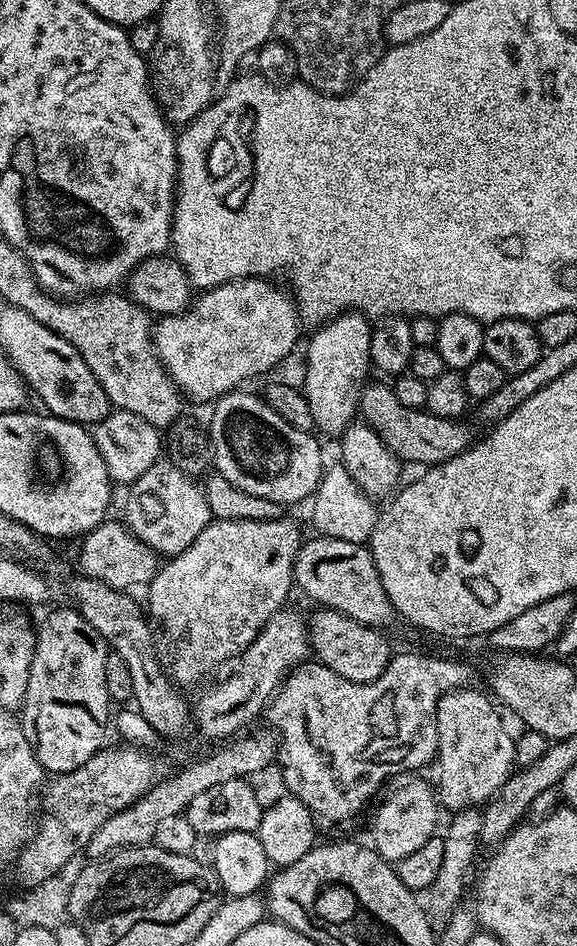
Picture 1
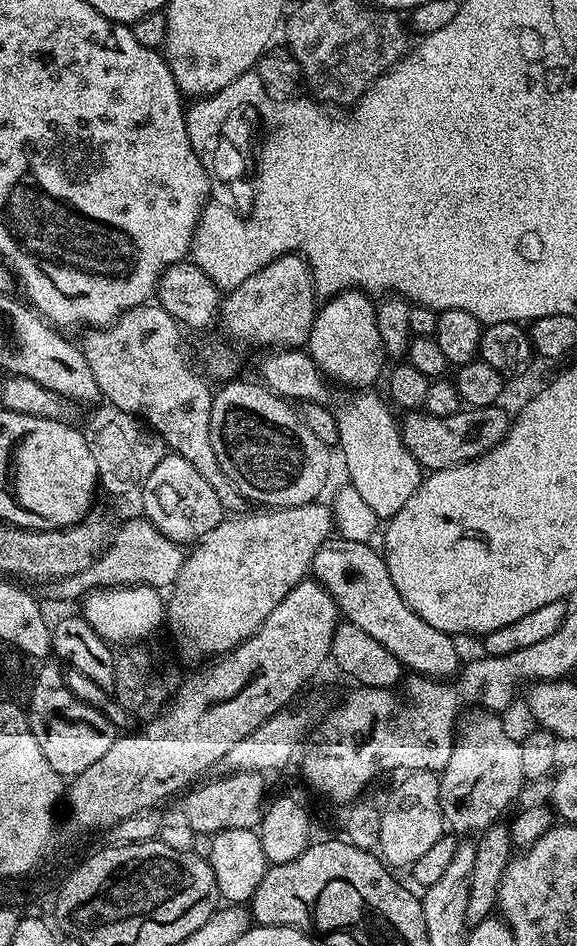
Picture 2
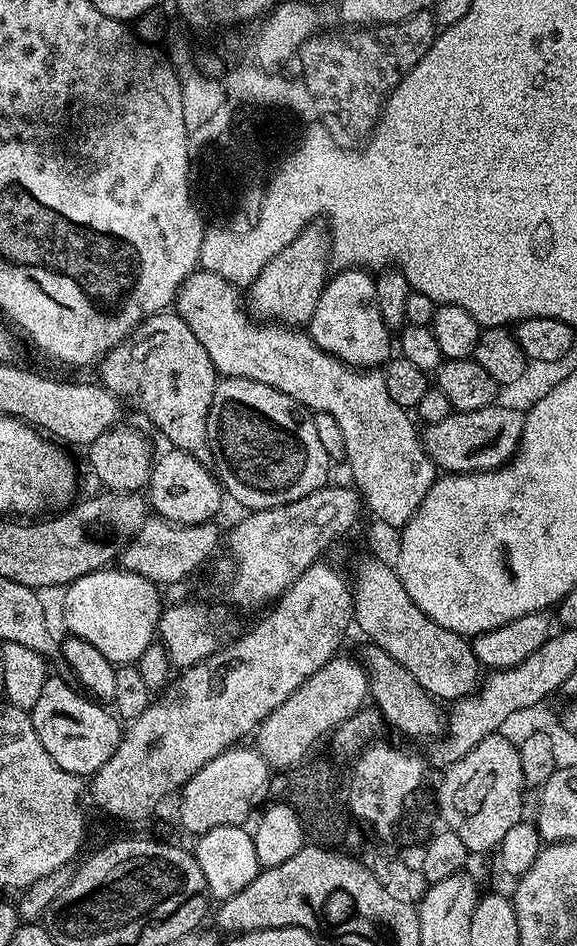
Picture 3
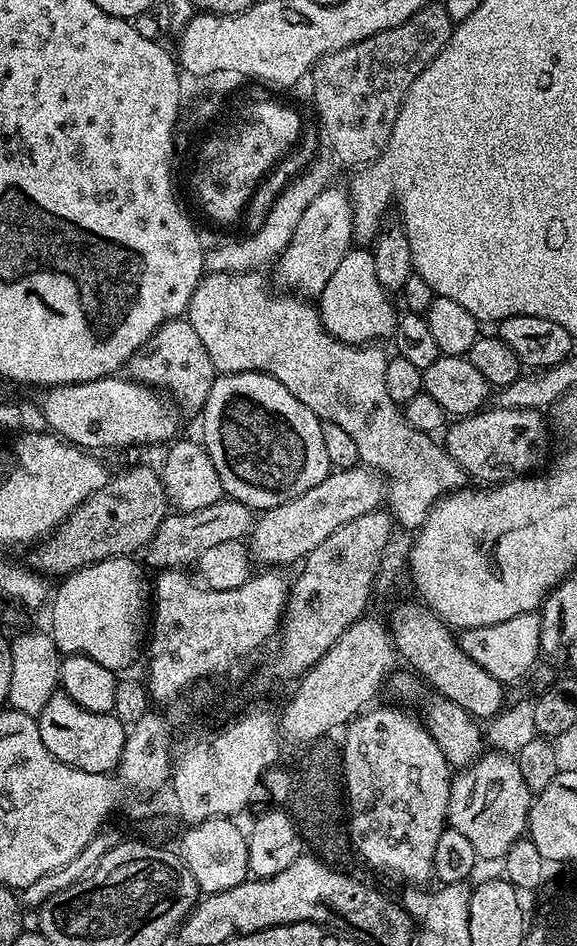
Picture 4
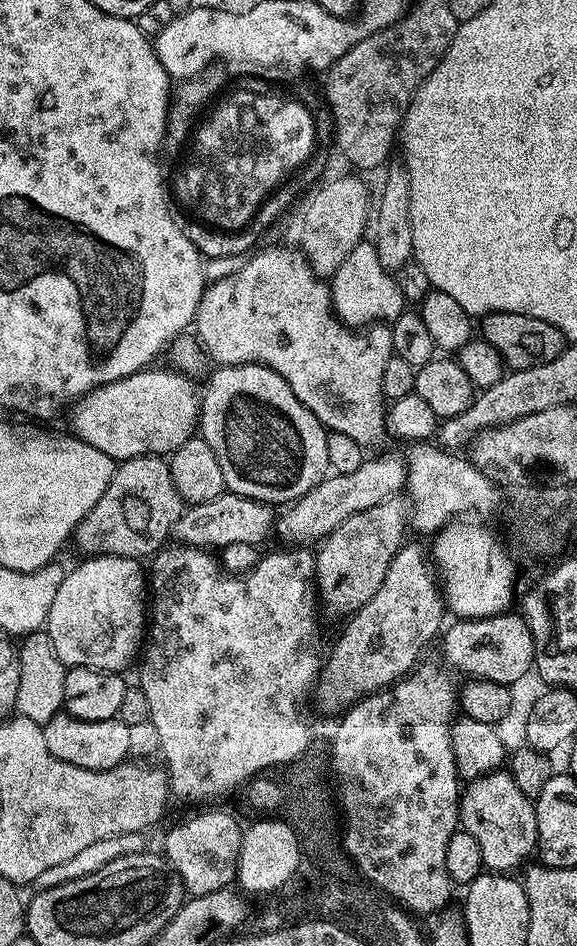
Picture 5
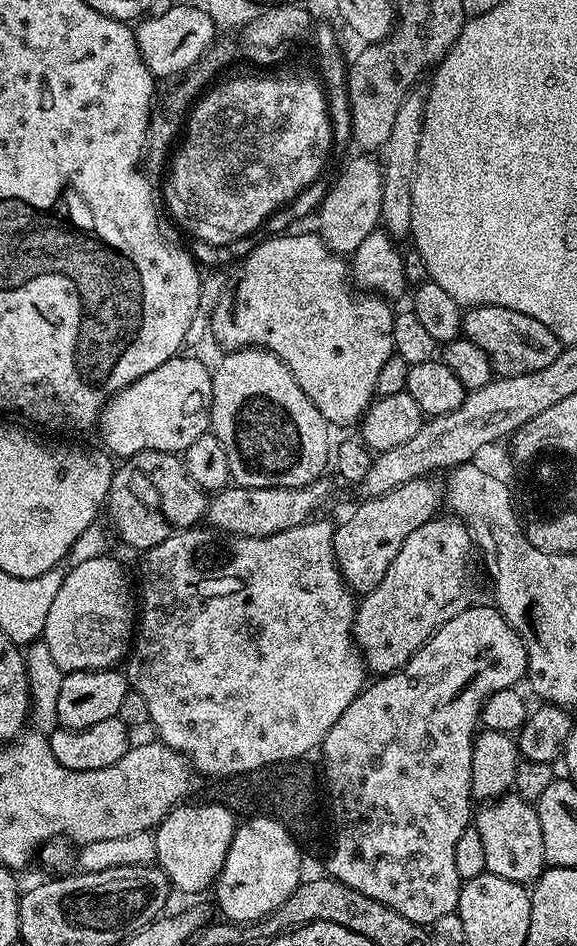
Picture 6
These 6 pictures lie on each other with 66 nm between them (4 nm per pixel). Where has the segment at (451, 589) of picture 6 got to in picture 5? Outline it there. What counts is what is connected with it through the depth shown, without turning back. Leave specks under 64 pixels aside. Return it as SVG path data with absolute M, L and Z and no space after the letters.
M405 543L394 554L386 578L382 578L382 586L378 586L378 594L351 613L349 624L337 638L332 654L323 661L314 689L321 710L343 713L365 696L403 680L417 667L420 651L432 639L437 639L445 623L444 616L446 605L442 589L425 545L423 548L420 544Z

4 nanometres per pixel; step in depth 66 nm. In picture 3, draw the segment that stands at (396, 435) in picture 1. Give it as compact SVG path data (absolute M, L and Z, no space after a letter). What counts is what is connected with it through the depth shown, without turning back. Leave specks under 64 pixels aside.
M497 402L482 410L458 412L453 410L442 422L434 422L423 429L424 449L437 469L448 474L457 472L489 472L508 463L516 454L524 429L523 411L503 408Z

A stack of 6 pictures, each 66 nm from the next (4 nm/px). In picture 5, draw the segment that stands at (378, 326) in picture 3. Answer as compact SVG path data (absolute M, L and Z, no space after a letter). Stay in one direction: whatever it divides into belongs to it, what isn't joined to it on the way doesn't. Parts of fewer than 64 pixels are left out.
M362 242L346 254L346 262L330 277L332 311L340 323L353 330L364 330L373 324L391 322L406 310L399 279L378 260L378 250L371 242Z

